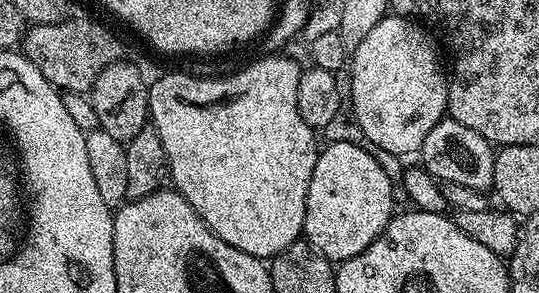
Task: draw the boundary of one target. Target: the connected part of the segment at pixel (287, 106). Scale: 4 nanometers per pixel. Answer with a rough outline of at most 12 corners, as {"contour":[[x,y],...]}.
{"contour":[[286,55],[167,73],[149,121],[225,243],[300,240],[316,130]]}

